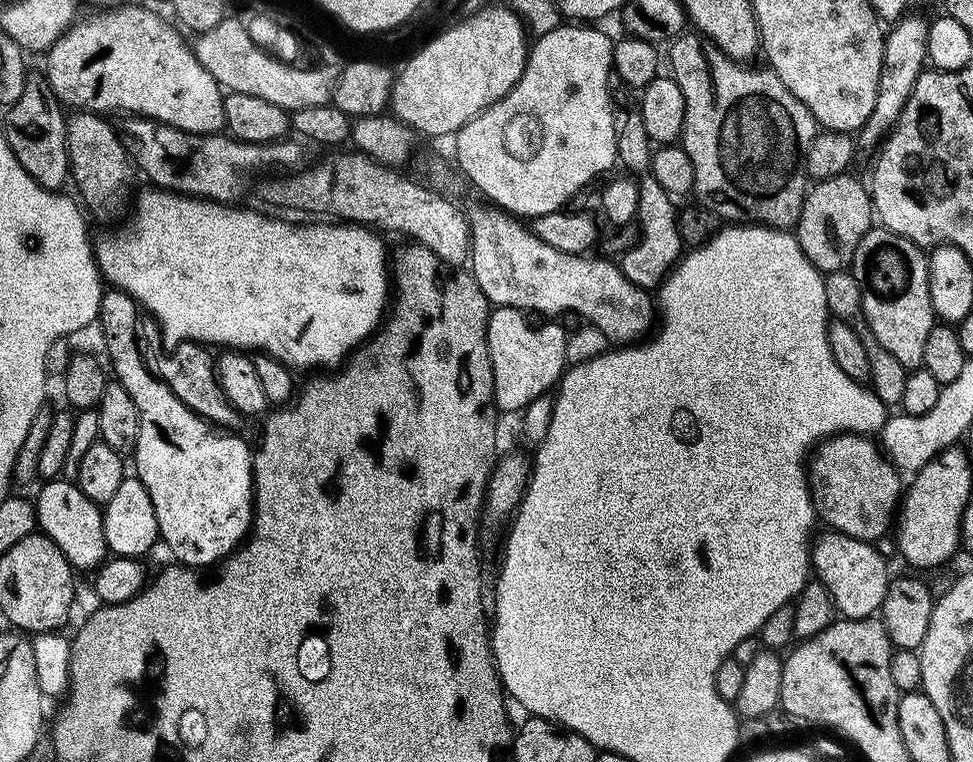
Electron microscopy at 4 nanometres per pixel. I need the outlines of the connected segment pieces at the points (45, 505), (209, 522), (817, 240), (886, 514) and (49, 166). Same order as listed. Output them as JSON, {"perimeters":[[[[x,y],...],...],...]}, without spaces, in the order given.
{"perimeters":[[[[57,478],[41,483],[40,493],[34,496],[36,522],[39,531],[62,550],[73,569],[91,573],[100,567],[109,555],[104,514],[101,505],[92,501],[79,488],[76,482]]],[[[108,290],[100,298],[98,325],[104,331],[104,344],[116,371],[114,380],[121,384],[134,400],[138,412],[138,434],[134,451],[135,475],[146,486],[150,502],[154,502],[154,514],[160,527],[159,539],[172,551],[173,561],[189,568],[207,569],[231,556],[249,535],[254,511],[252,491],[253,449],[240,436],[223,436],[223,431],[214,430],[213,425],[193,413],[171,392],[163,381],[144,365],[140,357],[141,345],[134,333],[138,328],[138,305],[127,292]]],[[[841,174],[813,183],[804,197],[802,214],[794,235],[802,254],[822,274],[845,271],[865,234],[874,227],[874,209],[869,189],[851,174]]],[[[841,432],[829,436],[817,443],[806,464],[809,492],[815,515],[827,523],[829,529],[846,534],[855,540],[880,542],[884,535],[889,535],[902,499],[901,475],[896,466],[883,454],[879,445],[870,442],[867,435],[854,432]]],[[[29,78],[22,90],[22,98],[18,98],[16,104],[7,105],[6,112],[8,112],[8,121],[2,128],[2,135],[7,138],[10,150],[14,154],[14,158],[18,158],[22,170],[26,170],[26,174],[30,174],[30,178],[37,180],[43,188],[63,189],[63,184],[69,183],[70,180],[68,147],[66,146],[66,112],[62,104],[56,99],[47,80]]]]}

